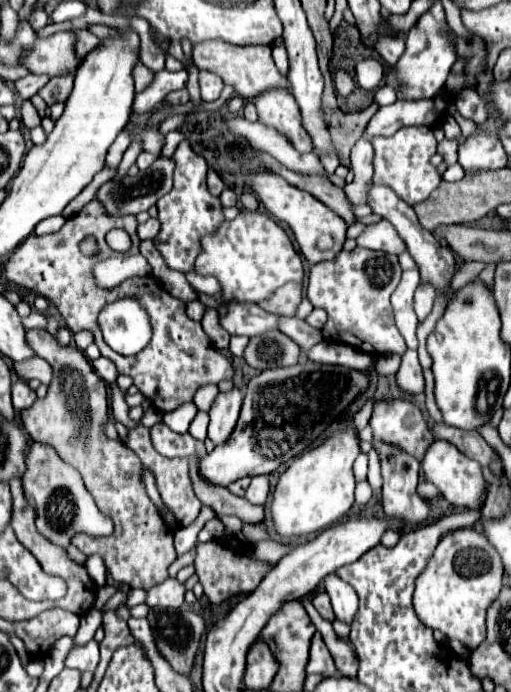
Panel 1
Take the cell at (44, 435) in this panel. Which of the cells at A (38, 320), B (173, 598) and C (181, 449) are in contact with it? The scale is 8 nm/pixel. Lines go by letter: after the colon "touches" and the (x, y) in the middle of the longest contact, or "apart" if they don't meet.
A: touches (35, 328)
B: touches (157, 583)
C: apart

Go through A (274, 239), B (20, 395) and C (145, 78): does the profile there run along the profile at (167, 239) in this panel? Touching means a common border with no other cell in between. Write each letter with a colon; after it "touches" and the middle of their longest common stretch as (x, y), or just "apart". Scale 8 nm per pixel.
A: touches (202, 245)
B: apart
C: apart

